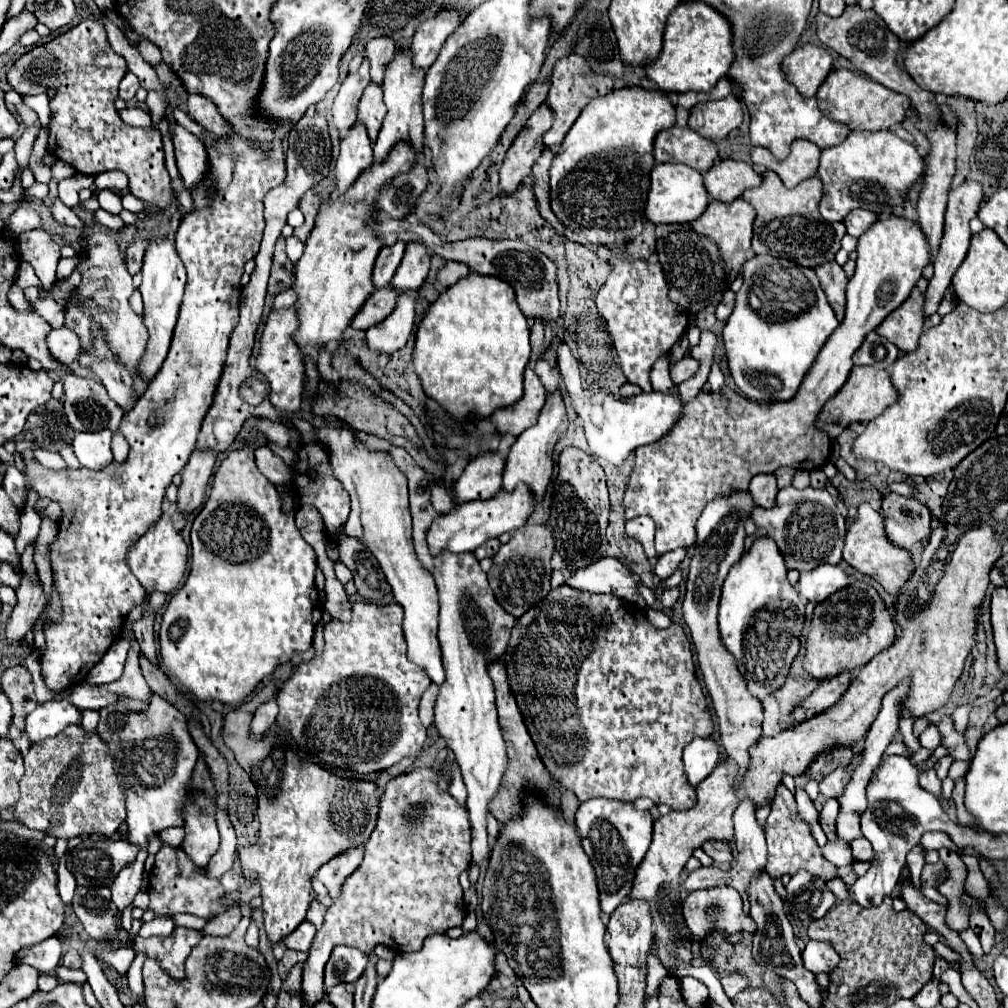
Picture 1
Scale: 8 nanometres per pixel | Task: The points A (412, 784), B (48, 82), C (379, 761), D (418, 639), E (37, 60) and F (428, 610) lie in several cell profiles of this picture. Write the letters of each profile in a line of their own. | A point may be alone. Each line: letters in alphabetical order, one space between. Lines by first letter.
A
B E
C
D F

